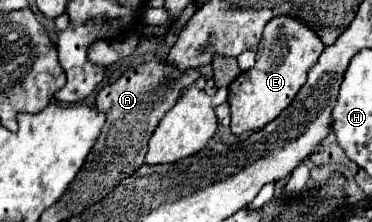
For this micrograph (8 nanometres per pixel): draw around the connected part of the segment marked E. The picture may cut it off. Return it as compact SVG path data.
M276 16L266 28L258 44L254 68L236 76L228 86L228 104L232 116L232 134L244 134L248 130L260 130L272 122L298 94L308 78L308 70L318 62L324 44L308 24L296 20L294 16Z

